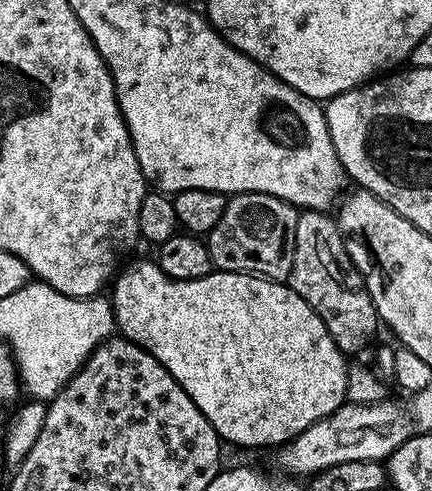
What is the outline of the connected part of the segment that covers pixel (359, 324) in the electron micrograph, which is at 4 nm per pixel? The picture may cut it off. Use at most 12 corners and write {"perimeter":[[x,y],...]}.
{"perimeter":[[327,212],[299,214],[288,285],[353,357],[378,311]]}

